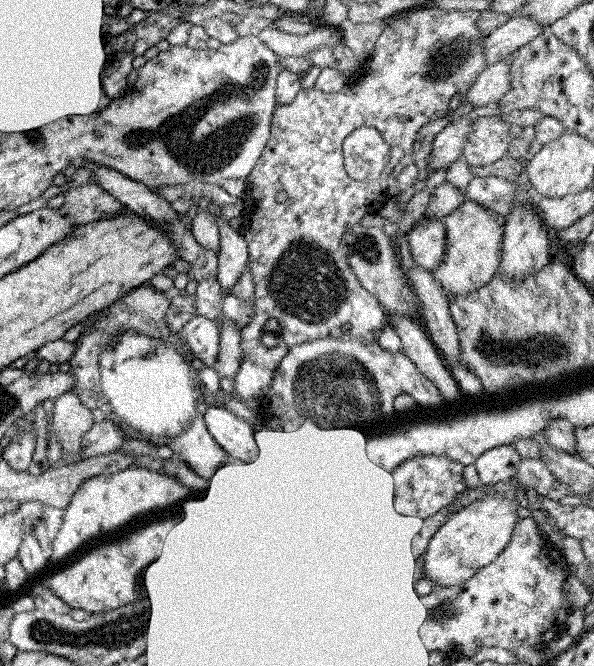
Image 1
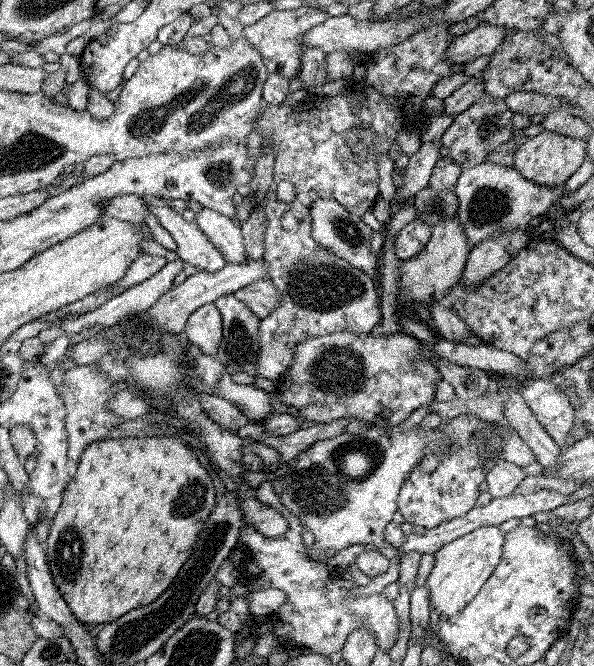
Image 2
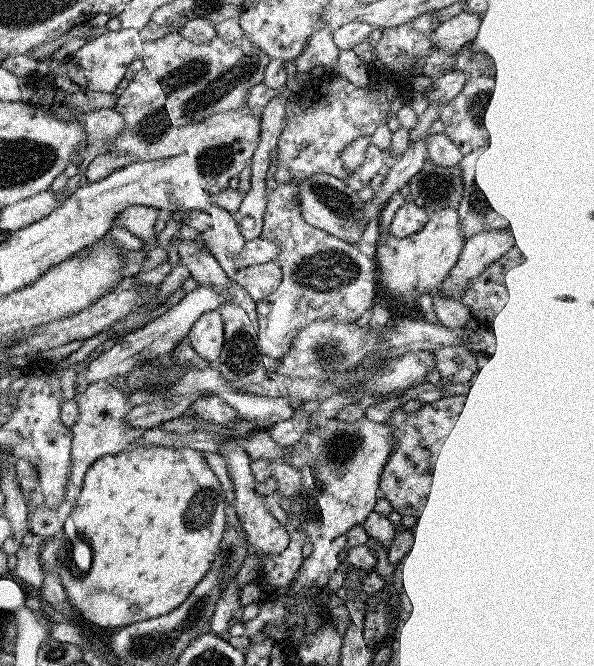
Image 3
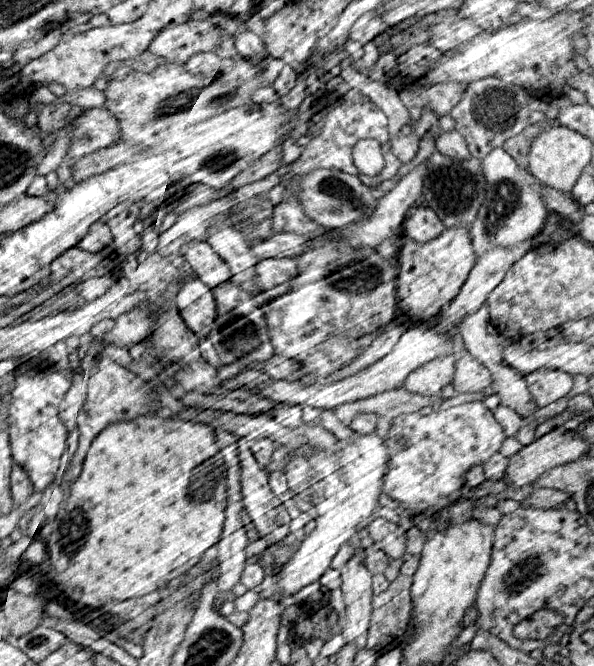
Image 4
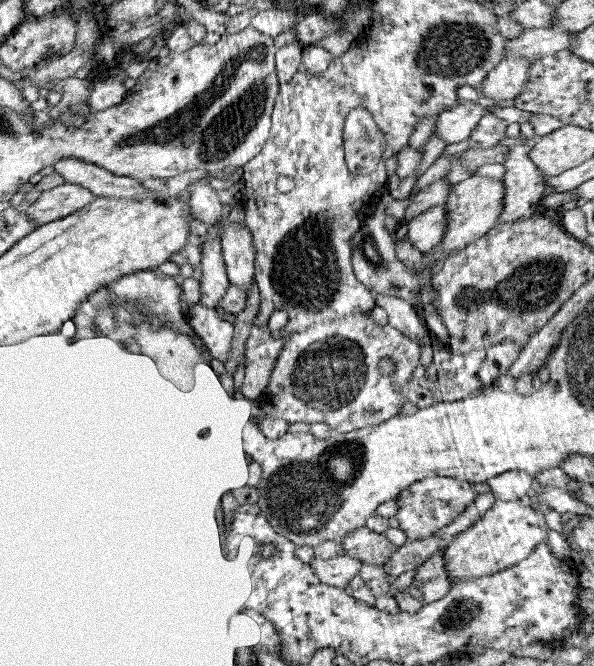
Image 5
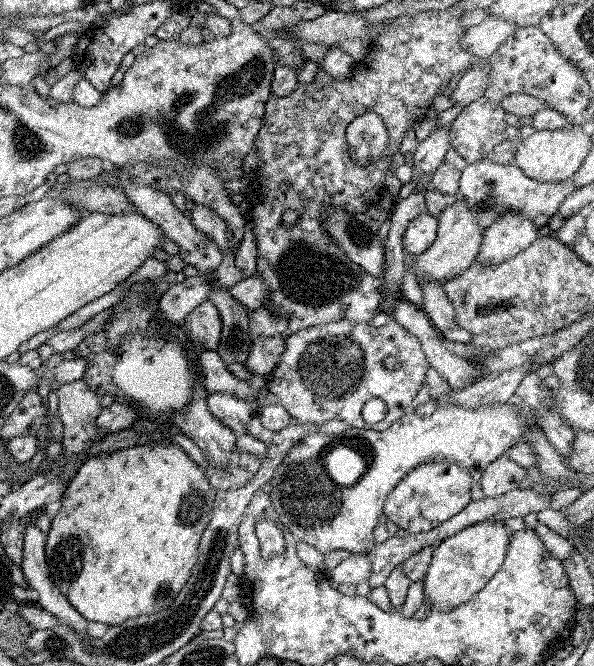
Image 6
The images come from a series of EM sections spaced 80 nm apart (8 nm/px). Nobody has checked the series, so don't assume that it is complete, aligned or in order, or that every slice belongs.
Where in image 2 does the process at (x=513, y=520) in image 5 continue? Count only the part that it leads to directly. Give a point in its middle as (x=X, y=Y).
(x=461, y=569)

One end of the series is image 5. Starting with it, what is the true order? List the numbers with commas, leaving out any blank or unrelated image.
5, 1, 6, 2, 3, 4

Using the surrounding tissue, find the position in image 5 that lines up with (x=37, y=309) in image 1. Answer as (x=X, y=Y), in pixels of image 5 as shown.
(x=26, y=299)

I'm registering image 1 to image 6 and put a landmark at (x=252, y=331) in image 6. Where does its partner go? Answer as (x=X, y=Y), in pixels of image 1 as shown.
(x=247, y=347)

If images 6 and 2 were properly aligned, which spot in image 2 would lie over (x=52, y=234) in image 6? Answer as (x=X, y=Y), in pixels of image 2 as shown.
(x=56, y=233)

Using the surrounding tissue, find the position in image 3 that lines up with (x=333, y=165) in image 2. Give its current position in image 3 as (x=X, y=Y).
(x=334, y=145)

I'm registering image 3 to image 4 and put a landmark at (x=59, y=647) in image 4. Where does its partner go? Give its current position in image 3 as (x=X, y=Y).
(x=74, y=659)

